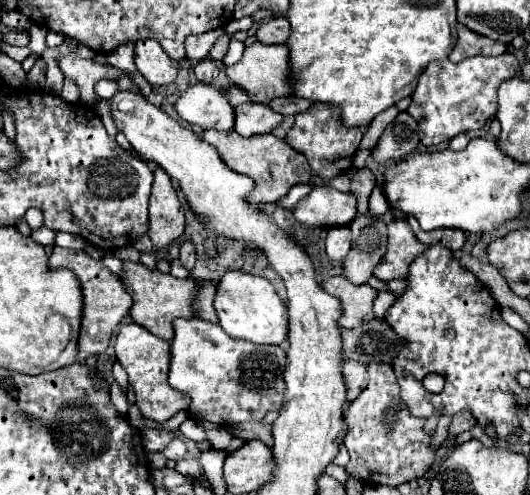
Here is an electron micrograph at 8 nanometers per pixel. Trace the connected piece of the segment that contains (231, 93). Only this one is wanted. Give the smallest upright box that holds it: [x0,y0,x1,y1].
[226,86,250,106]

